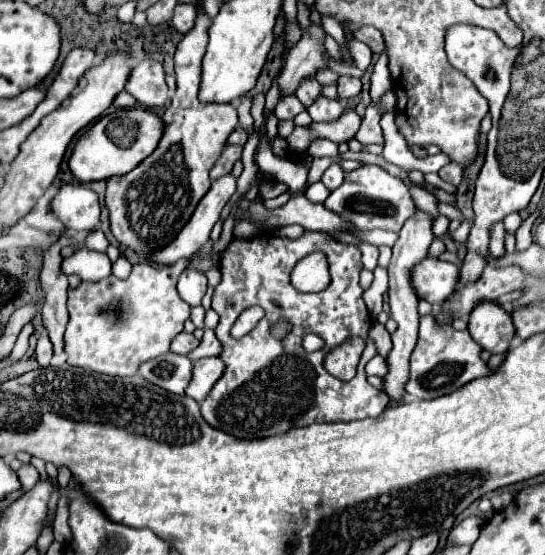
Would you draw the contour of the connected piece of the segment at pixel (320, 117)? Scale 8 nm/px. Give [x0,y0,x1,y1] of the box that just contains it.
[309,97,345,123]

